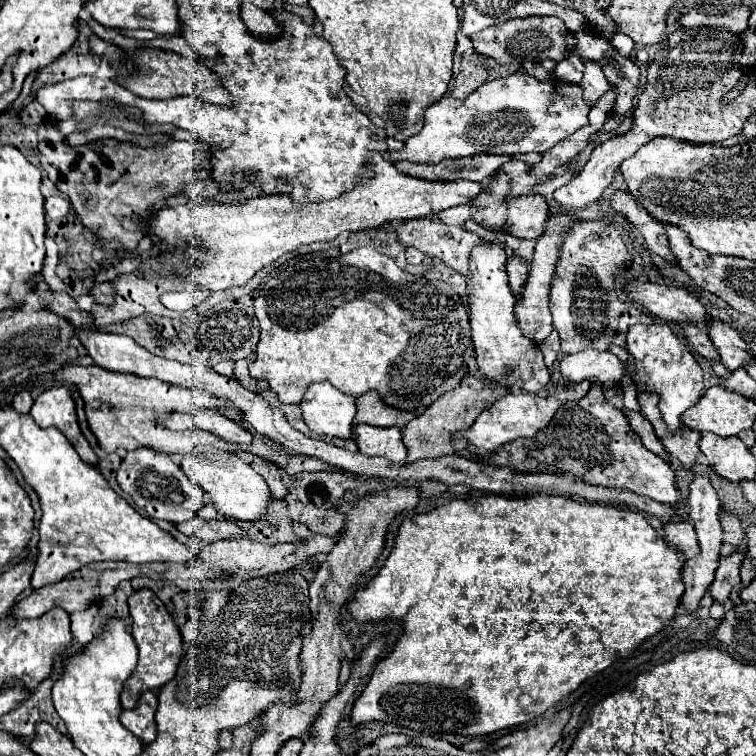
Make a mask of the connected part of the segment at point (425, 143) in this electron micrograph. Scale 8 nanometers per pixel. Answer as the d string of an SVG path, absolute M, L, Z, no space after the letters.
M524 67L510 77L486 81L466 99L454 99L444 95L438 103L430 105L424 113L424 127L420 133L412 135L400 151L386 151L390 161L414 161L414 163L440 163L442 159L468 157L478 151L498 153L498 155L516 155L516 153L544 153L554 143L570 137L574 131L588 123L590 107L582 99L582 89L572 83L558 81L558 87L552 81L538 81L530 77Z

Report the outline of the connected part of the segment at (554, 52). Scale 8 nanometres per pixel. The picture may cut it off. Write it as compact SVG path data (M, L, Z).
M526 17L526 19L510 19L500 25L488 27L470 39L478 55L486 55L502 65L510 65L514 61L516 63L524 63L524 61L540 63L544 59L552 59L558 63L568 53L568 45L566 45L568 33L570 31L566 29L564 21L558 17Z

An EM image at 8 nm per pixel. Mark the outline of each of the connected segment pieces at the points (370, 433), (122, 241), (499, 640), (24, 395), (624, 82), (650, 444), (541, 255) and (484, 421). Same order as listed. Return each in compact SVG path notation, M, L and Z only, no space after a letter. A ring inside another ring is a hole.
M358 425L356 427L358 451L368 457L384 457L392 463L406 463L408 449L402 441L402 433L396 427L378 429L372 425Z
M38 127L38 149L40 149L40 163L42 163L42 169L48 173L50 181L60 189L62 195L66 195L74 207L74 211L82 217L82 223L96 235L100 235L102 239L108 241L108 245L104 247L106 255L104 255L104 261L100 263L100 269L98 273L94 273L94 285L92 285L92 295L96 297L98 303L106 303L110 305L112 303L112 285L106 281L110 273L106 273L108 269L116 267L120 263L120 255L118 255L118 249L126 249L126 251L134 251L142 239L140 233L132 233L132 231L126 231L120 223L118 223L118 217L120 215L126 215L126 217L134 217L134 219L140 219L142 215L148 213L148 207L152 203L156 203L158 199L168 199L170 195L178 193L186 183L190 181L196 181L196 179L206 179L210 177L210 161L212 161L212 147L208 147L210 143L202 143L202 141L168 141L164 145L156 145L156 147L150 147L150 149L142 149L142 147L136 147L134 143L130 141L122 141L118 147L102 147L102 145L78 145L78 147L72 147L72 145L66 145L62 141L62 133L52 129L52 127Z
M538 493L530 497L500 497L500 495L482 495L472 499L452 499L450 503L432 509L428 513L410 515L402 521L396 531L392 553L388 555L384 567L372 577L366 587L360 587L354 599L348 603L348 613L358 623L374 623L374 621L398 621L402 625L402 633L394 643L394 649L376 663L374 673L362 695L356 699L350 723L360 725L368 721L392 723L414 731L430 731L430 735L488 735L506 727L524 725L546 709L554 707L558 701L568 697L582 681L598 675L606 667L610 667L616 659L632 653L646 637L662 631L670 617L676 615L676 607L684 593L684 583L680 579L682 557L676 549L672 549L642 517L638 511L616 509L604 503L580 503L562 495Z
M22 389L22 391L18 391L18 393L14 395L14 399L12 399L12 409L14 409L14 411L20 411L20 413L28 413L30 407L32 407L32 403L34 403L34 399L32 399L30 391L28 391L28 389Z
M588 31L576 33L578 47L574 51L584 63L590 59L602 67L608 83L616 87L616 103L610 109L610 117L622 119L634 107L640 87L640 67L632 59L616 51L608 39L598 39L598 35L590 35L590 41L586 41L586 37L580 35L588 35ZM586 47L590 47L590 51L586 51Z
M622 409L622 411L624 411L624 415L628 417L628 423L630 423L632 431L642 439L642 443L644 443L652 453L656 453L658 457L662 457L664 461L670 463L672 459L670 459L670 455L664 451L662 443L658 441L656 433L654 433L654 429L652 429L652 425L650 425L650 421L648 421L646 417L642 417L640 413L636 413L636 411L628 411L628 409Z
M554 217L546 223L546 231L544 235L538 237L538 243L534 247L534 257L532 257L532 271L528 275L526 281L526 289L520 297L520 301L516 303L516 315L518 315L518 323L522 327L522 333L532 339L534 343L542 343L550 333L552 333L552 315L548 309L548 291L550 291L550 279L554 273L554 263L558 261L558 245L562 243L562 235L568 231L570 227L570 217Z
M510 393L498 399L498 403L494 403L486 411L482 411L482 415L478 415L472 427L454 433L454 439L466 439L470 445L486 449L488 453L494 453L498 451L498 447L514 439L520 439L520 437L532 439L540 429L544 429L550 423L558 407L560 403L554 397L538 397L534 393Z

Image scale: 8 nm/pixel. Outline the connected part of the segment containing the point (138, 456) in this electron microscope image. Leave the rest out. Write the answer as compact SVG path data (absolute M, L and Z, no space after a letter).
M138 447L138 451L128 451L126 457L122 459L116 479L122 491L128 493L134 499L134 503L154 519L164 519L170 523L186 523L192 517L196 517L198 509L204 505L204 491L196 483L190 483L190 479L186 479L186 473L182 471L182 467L174 463L170 455L162 455L160 451L150 451L150 447Z

